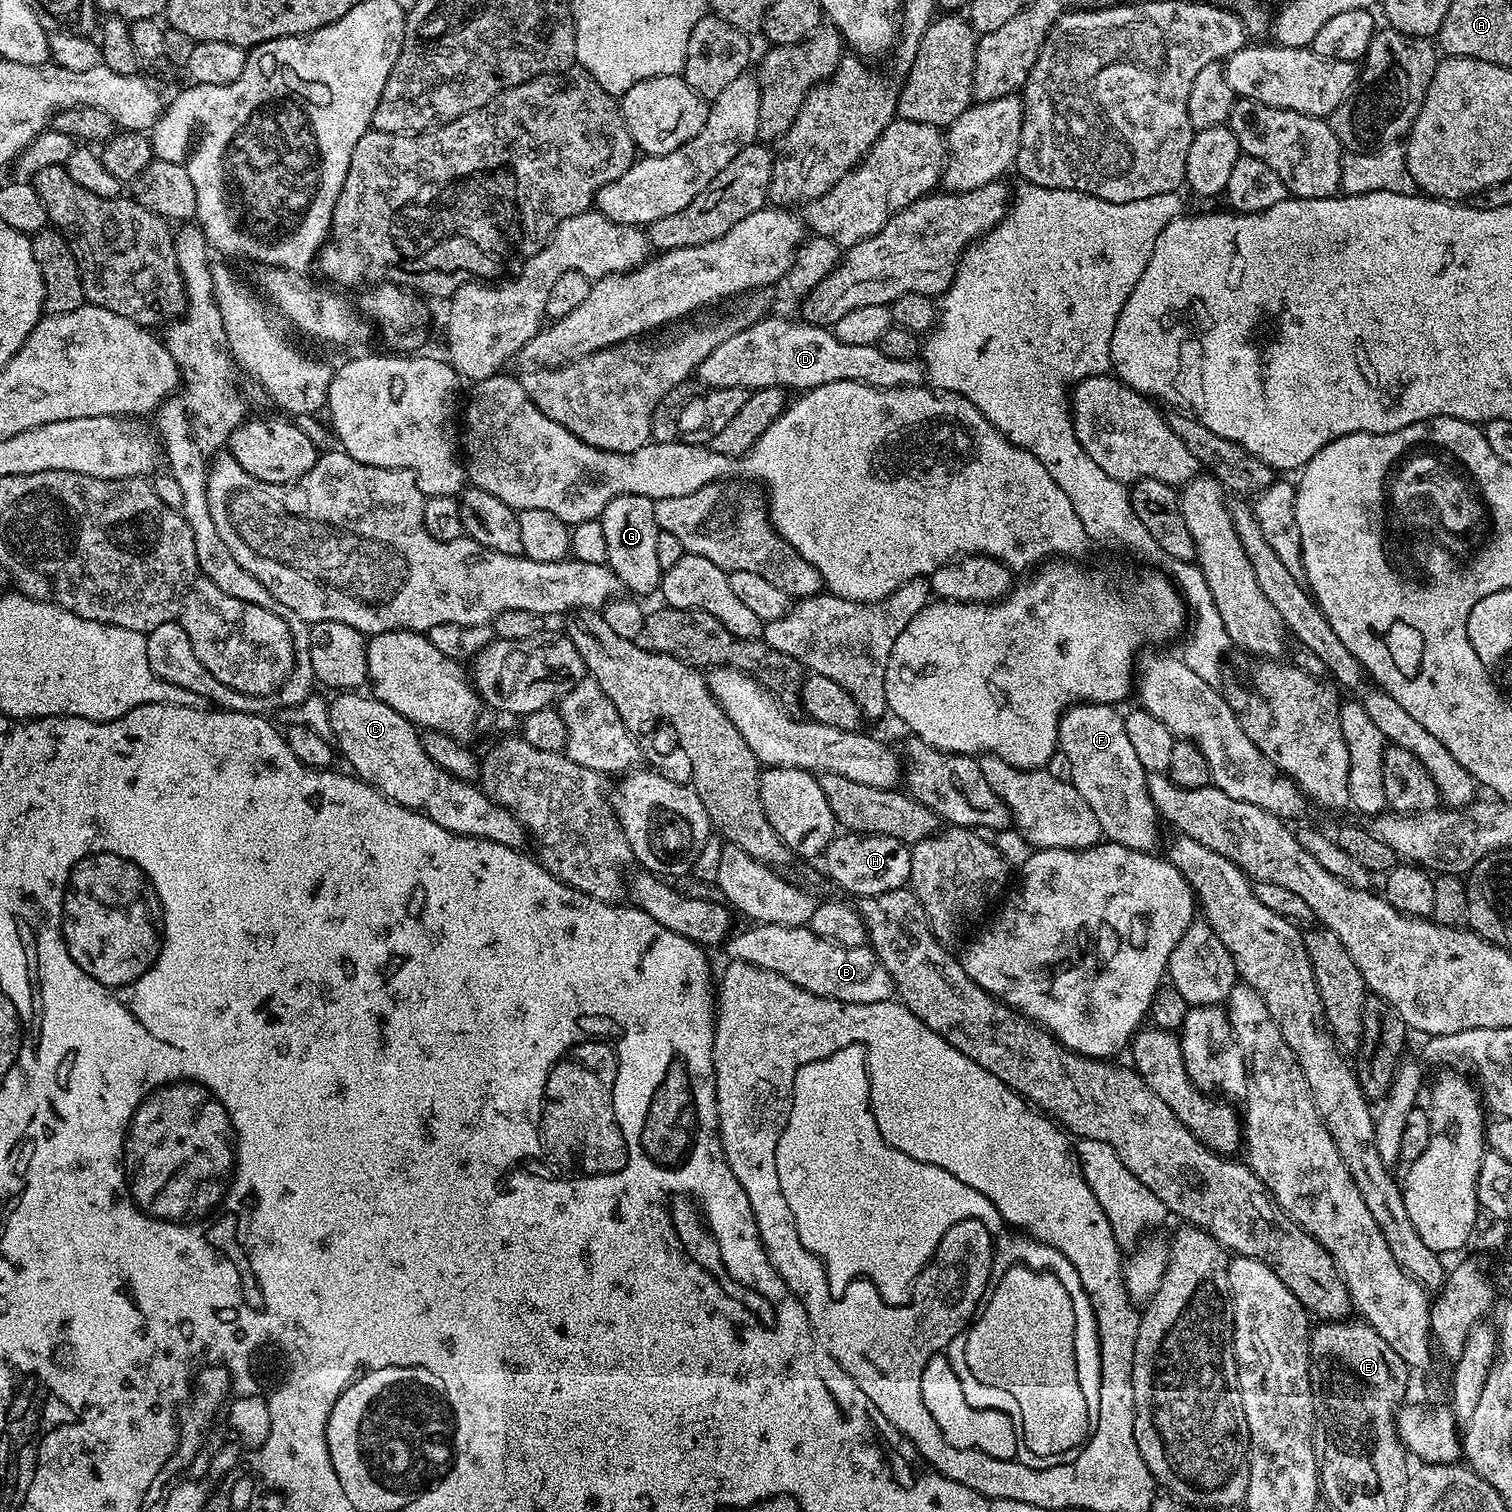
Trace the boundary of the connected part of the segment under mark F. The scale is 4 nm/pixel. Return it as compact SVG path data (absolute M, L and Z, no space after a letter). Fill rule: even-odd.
M1081 702L1069 707L1060 718L1058 748L1070 758L1072 771L1071 784L1086 798L1090 810L1094 810L1094 818L1098 818L1101 833L1111 843L1132 848L1135 852L1152 852L1160 840L1162 821L1156 814L1156 807L1148 793L1148 779L1138 762L1138 754L1134 754L1134 745L1126 735L1124 716L1116 713L1117 709L1107 702Z

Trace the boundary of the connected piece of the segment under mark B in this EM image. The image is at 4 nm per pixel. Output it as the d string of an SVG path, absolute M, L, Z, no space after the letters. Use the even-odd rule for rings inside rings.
M756 924L748 927L752 928L737 936L732 934L727 937L726 949L728 948L732 960L741 960L776 972L799 988L804 988L815 996L823 996L825 1000L841 1000L843 1004L869 1004L893 999L894 985L890 974L871 947L844 947L843 950L838 950L838 943L828 946L828 941L820 942L820 936L814 938L814 931L808 926L795 928L781 924ZM812 940L828 948L826 956L822 956L822 964L820 956L816 956L816 966L812 966Z

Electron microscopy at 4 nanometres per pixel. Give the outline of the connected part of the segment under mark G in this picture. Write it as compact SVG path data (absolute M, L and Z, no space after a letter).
M616 497L601 513L599 521L602 526L602 534L606 534L606 554L608 555L606 563L611 568L613 576L621 585L625 584L630 591L637 592L637 594L632 593L637 597L648 596L651 592L655 593L659 589L662 575L662 569L658 562L658 542L662 538L662 533L654 518L654 502L649 497Z

